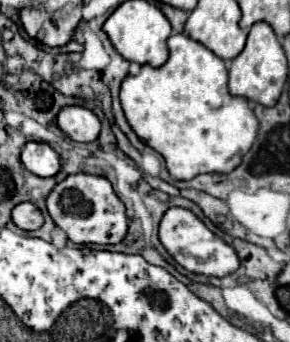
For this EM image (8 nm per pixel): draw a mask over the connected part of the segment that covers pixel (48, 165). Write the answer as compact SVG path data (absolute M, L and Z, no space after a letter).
M30 141L24 145L22 163L30 173L38 177L52 177L60 169L56 151L48 143L38 143L38 141Z

